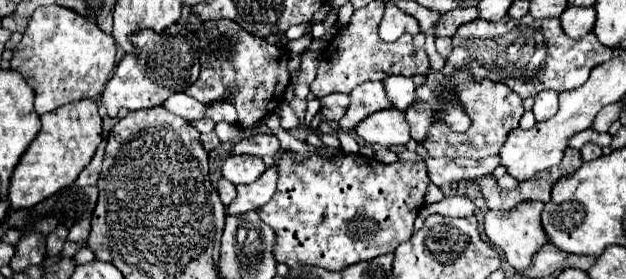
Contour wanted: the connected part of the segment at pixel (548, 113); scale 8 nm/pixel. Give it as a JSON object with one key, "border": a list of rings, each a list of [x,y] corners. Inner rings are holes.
{"border":[[[542,91],[534,99],[534,115],[536,121],[546,121],[558,111],[558,93],[554,91]]]}

